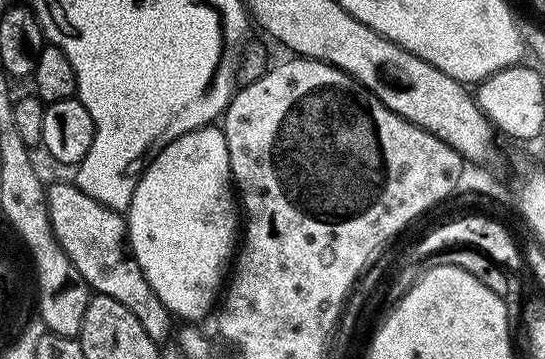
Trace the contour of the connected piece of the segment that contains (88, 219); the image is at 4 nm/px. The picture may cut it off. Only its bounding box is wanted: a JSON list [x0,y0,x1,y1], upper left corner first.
[46,181,172,343]

